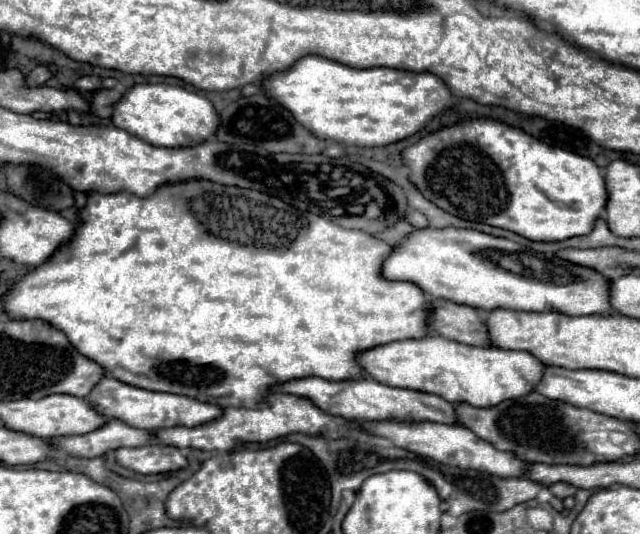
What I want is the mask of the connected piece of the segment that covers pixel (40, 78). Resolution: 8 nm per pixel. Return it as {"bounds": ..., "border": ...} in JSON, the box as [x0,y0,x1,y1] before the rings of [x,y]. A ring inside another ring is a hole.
{"bounds":[26,65,50,87],"border":[[[38,65],[28,77],[26,77],[26,87],[38,87],[44,85],[50,79],[50,71],[44,65]]]}

